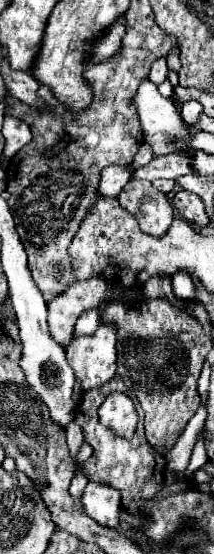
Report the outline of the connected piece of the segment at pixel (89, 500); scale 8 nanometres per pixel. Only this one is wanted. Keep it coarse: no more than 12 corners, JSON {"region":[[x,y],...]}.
{"region":[[90,481],[80,501],[100,525],[118,525],[122,503],[114,487]]}

